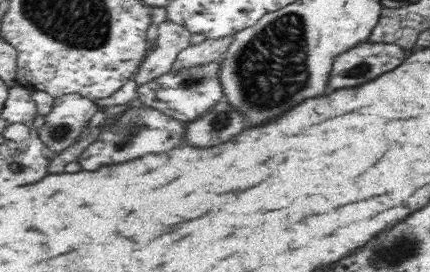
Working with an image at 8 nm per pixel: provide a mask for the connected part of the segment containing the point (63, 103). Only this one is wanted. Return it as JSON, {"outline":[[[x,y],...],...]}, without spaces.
{"outline":[[[78,93],[55,98],[44,124],[37,129],[39,138],[52,152],[60,152],[79,137],[97,110],[93,100]]]}

